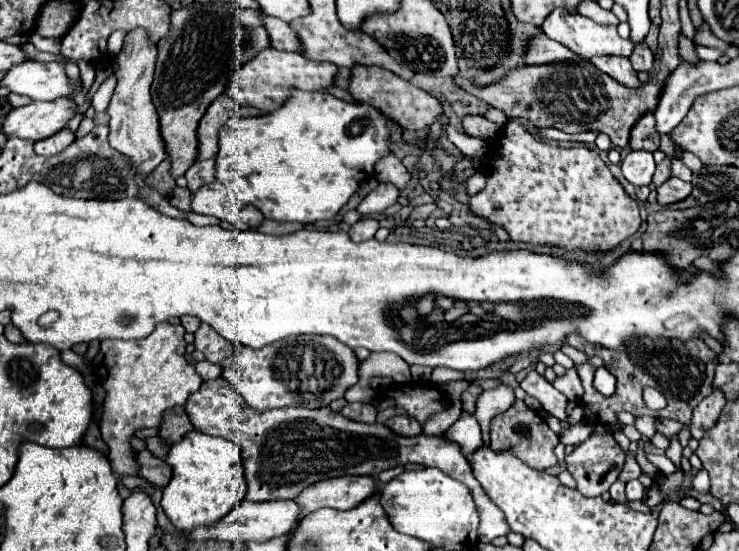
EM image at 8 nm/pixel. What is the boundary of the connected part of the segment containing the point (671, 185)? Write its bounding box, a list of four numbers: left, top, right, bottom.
[656,178,692,206]

